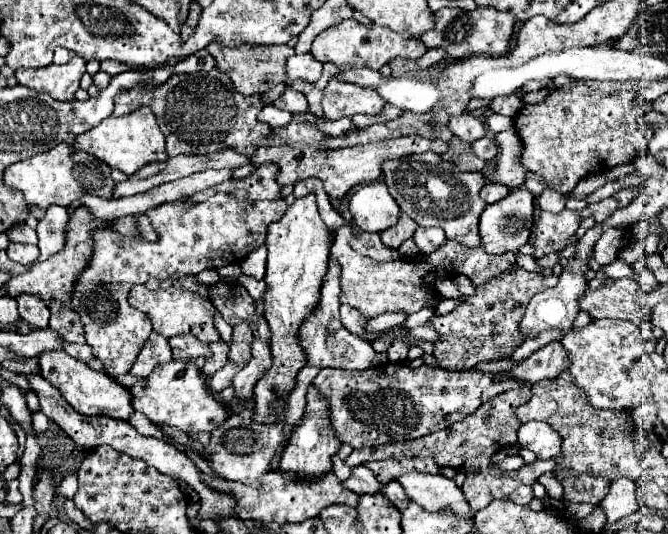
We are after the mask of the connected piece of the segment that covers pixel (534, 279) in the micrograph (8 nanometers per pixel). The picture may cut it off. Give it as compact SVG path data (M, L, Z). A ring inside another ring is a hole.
M517 268L513 274L503 274L491 278L483 286L477 286L477 294L465 298L453 312L439 316L435 314L429 322L437 330L439 340L433 342L433 356L443 370L469 370L479 362L491 362L509 358L515 348L525 340L519 330L519 322L525 314L529 300L551 286L557 284L557 276L541 276L537 272L527 272Z

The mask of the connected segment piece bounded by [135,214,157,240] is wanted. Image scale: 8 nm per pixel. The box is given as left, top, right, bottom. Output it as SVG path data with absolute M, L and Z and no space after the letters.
M145 214L135 216L135 224L137 224L137 230L141 232L141 236L145 236L145 238L149 238L149 240L155 240L155 238L157 238L157 234L155 234L155 230L151 228L151 222L149 222L149 218L147 218Z

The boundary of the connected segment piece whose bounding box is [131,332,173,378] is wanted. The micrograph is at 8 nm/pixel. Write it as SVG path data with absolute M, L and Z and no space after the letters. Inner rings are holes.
M151 332L149 340L141 348L141 352L131 368L131 374L139 376L139 378L147 378L159 364L171 362L171 360L173 358L171 358L171 348L169 348L167 338L159 336L157 332Z

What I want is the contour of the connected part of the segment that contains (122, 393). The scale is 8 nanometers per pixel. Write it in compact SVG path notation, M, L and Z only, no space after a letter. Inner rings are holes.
M51 350L43 352L39 356L39 366L41 366L41 376L49 380L55 388L61 390L63 398L81 414L85 416L109 416L117 420L129 420L133 414L131 406L131 392L117 384L107 372L97 372L89 368L85 362L69 356L65 350Z

